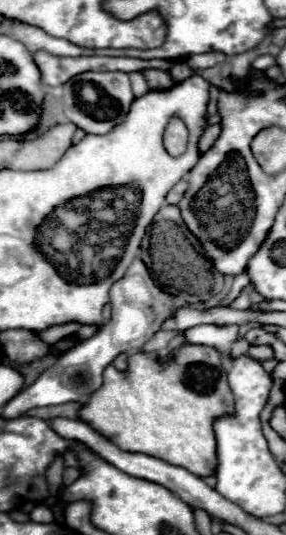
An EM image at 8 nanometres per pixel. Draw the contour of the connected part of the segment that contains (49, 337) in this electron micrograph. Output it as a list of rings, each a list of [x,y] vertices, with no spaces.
[[[66,323],[66,325],[60,325],[60,327],[50,327],[50,329],[46,329],[46,331],[40,331],[36,337],[38,337],[40,341],[48,343],[48,345],[54,345],[56,341],[72,335],[78,327],[80,327],[78,323]]]

